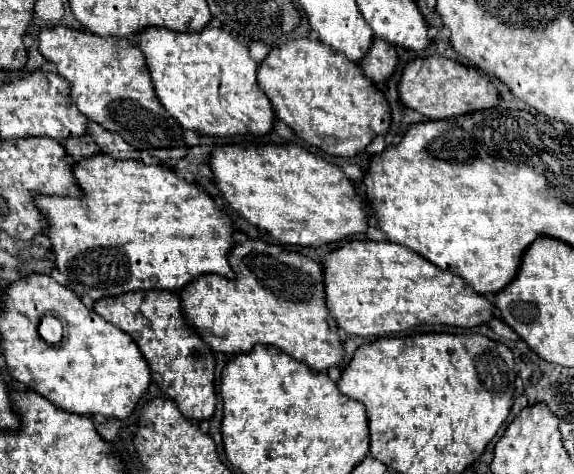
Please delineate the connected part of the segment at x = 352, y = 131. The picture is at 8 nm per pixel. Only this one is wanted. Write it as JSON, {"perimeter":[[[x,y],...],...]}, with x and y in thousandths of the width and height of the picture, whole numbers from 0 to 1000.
{"perimeter":[[[509,82],[491,99],[470,108],[463,129],[449,141],[449,179],[474,213],[481,247],[512,272],[519,289],[526,289],[537,306],[561,314],[571,327],[585,331],[620,331],[634,323],[634,314],[648,302],[655,285],[672,285],[683,259],[683,234],[669,205],[669,196],[641,167],[624,133],[603,124],[603,116],[575,103],[571,95],[544,82]]]}

